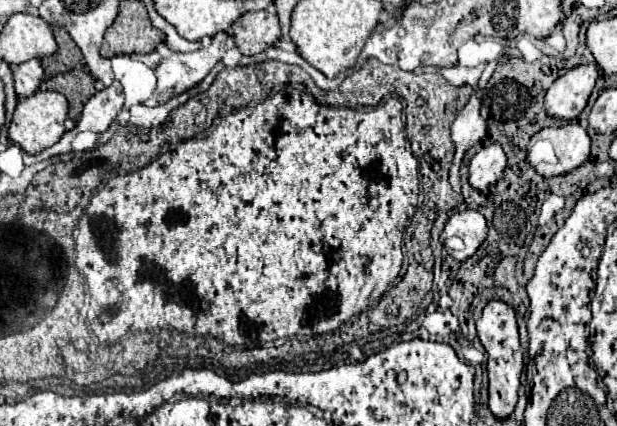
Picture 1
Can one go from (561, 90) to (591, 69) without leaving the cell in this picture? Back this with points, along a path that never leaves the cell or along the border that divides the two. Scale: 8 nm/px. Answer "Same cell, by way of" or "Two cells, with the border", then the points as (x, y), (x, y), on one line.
Same cell, by way of (576, 82)

